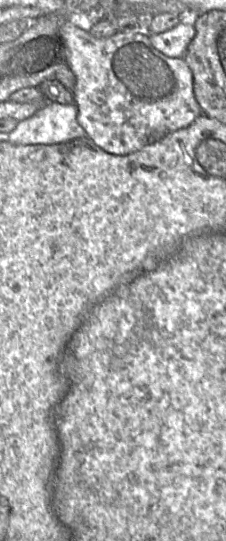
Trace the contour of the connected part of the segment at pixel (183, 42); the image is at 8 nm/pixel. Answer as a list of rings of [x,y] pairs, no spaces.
[[[182,20],[174,28],[159,34],[149,34],[153,46],[171,58],[183,58],[187,48],[195,37],[193,21]]]

